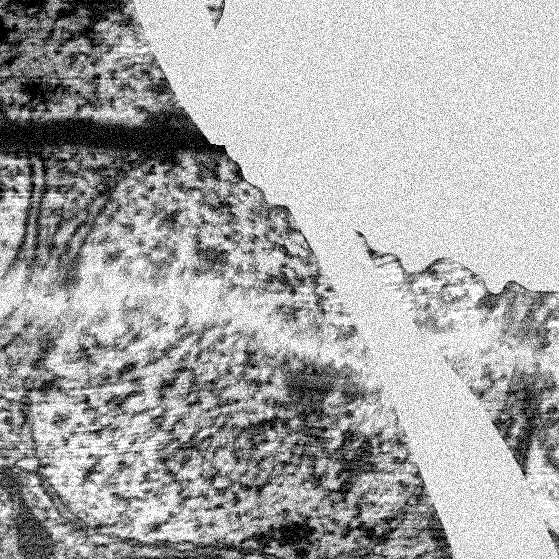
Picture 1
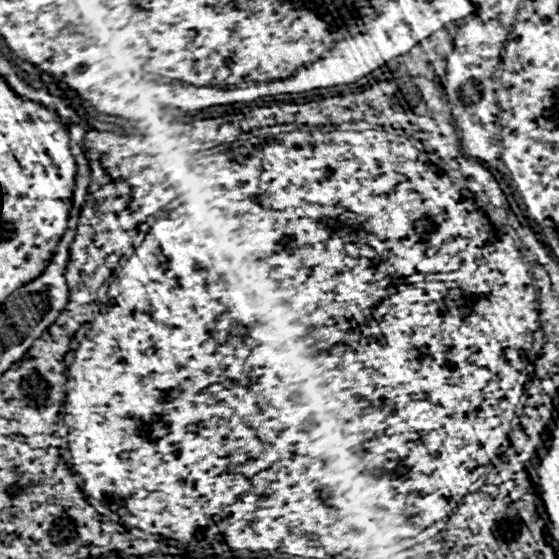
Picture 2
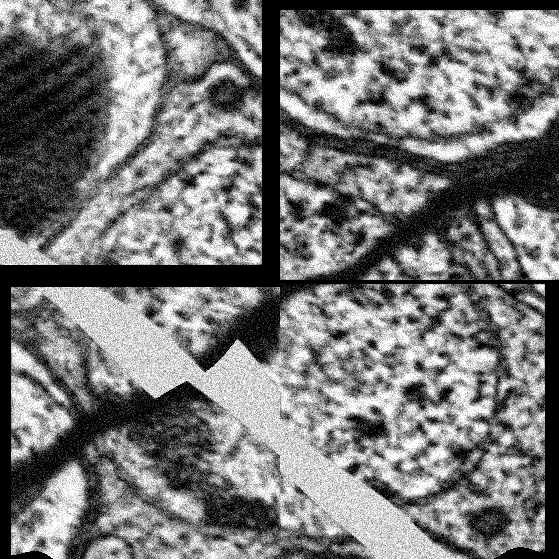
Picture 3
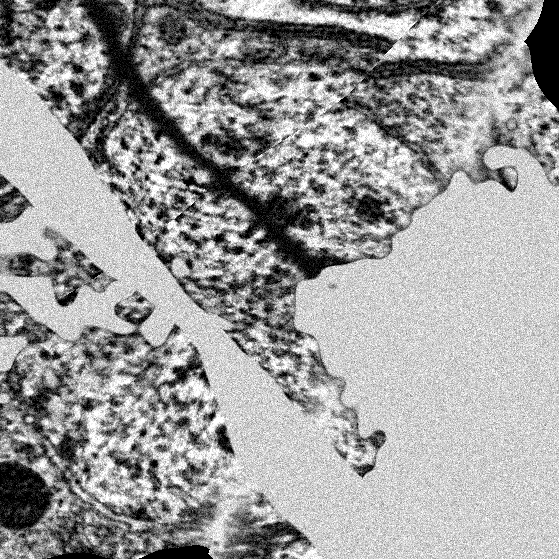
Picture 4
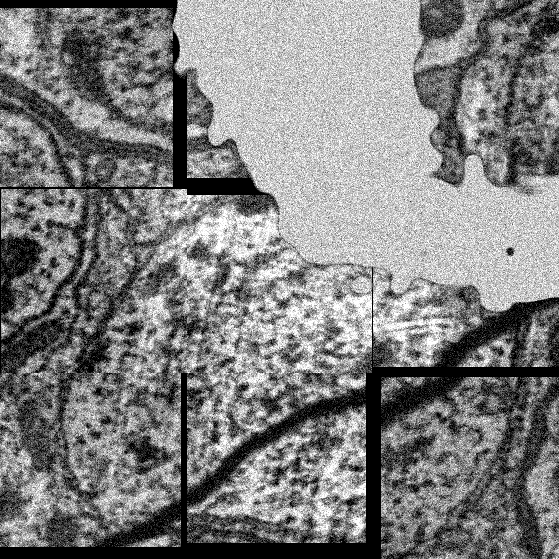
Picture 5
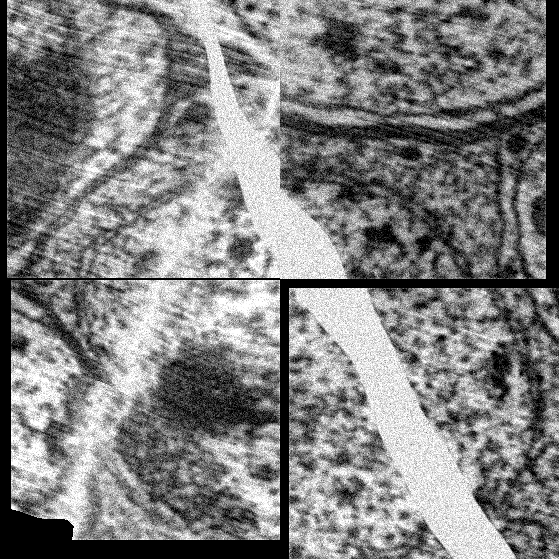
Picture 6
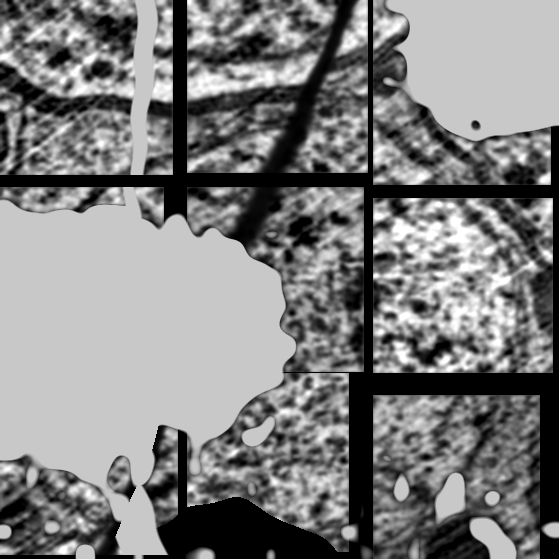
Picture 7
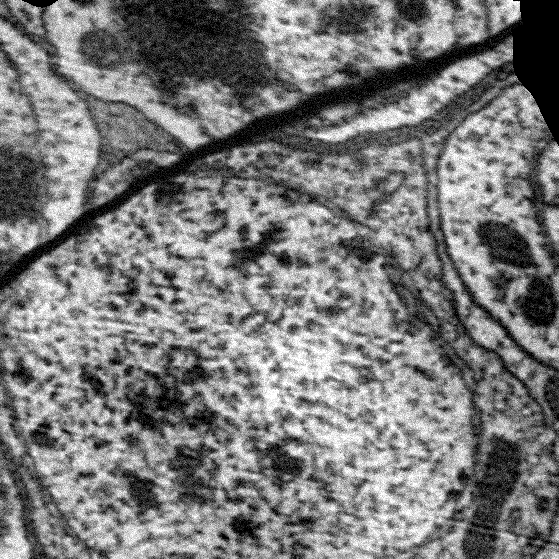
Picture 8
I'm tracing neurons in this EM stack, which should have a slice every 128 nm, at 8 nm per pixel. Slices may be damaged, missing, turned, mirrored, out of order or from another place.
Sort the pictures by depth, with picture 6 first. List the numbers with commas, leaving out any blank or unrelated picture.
6, 3, 1, 8, 5, 2, 4, 7

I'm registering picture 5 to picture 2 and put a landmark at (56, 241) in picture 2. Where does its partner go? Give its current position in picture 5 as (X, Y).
(54, 268)

